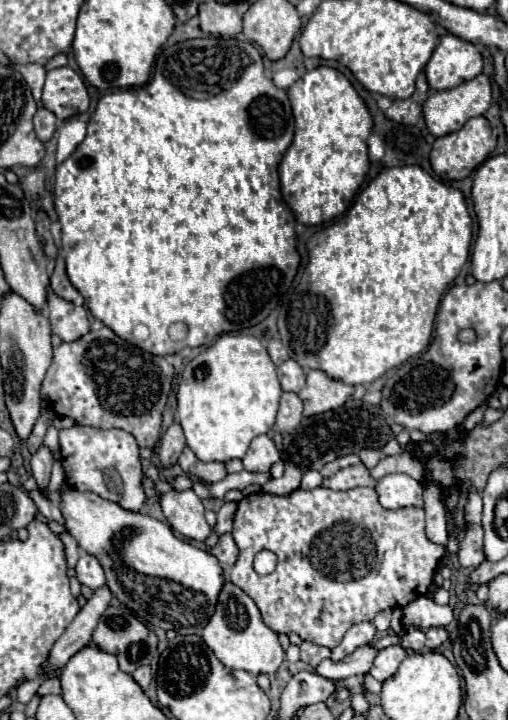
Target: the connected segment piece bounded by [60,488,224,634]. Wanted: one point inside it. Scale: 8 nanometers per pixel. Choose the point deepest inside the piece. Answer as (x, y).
(165, 582)

